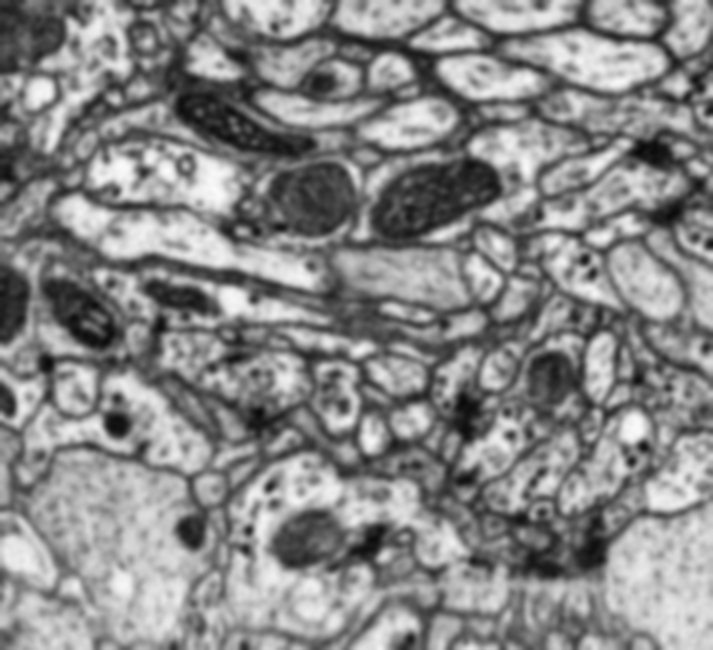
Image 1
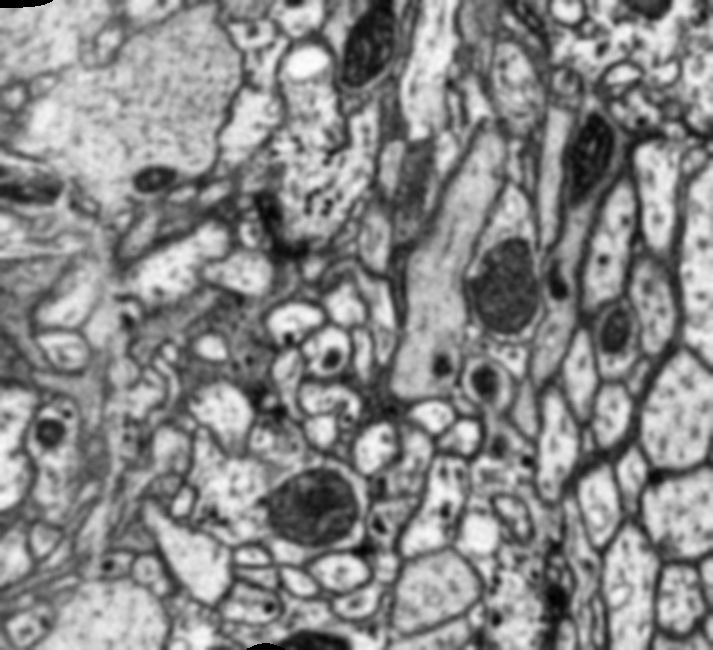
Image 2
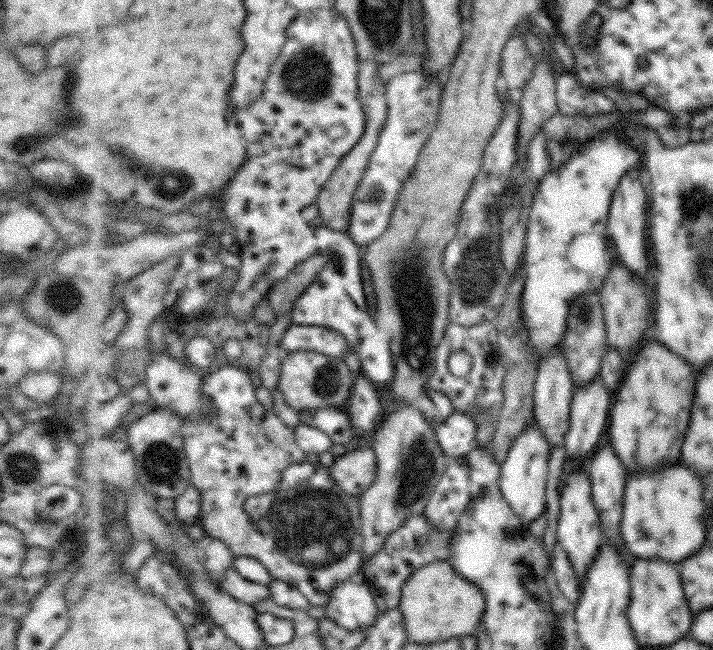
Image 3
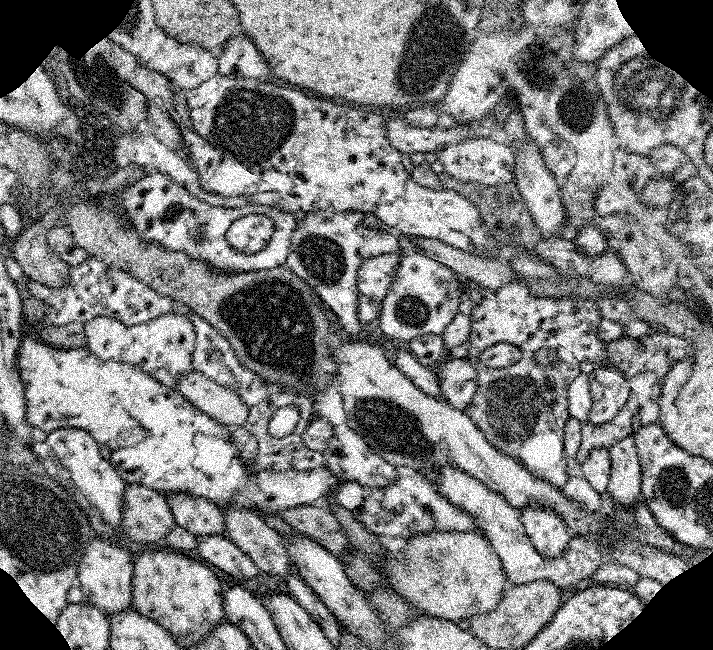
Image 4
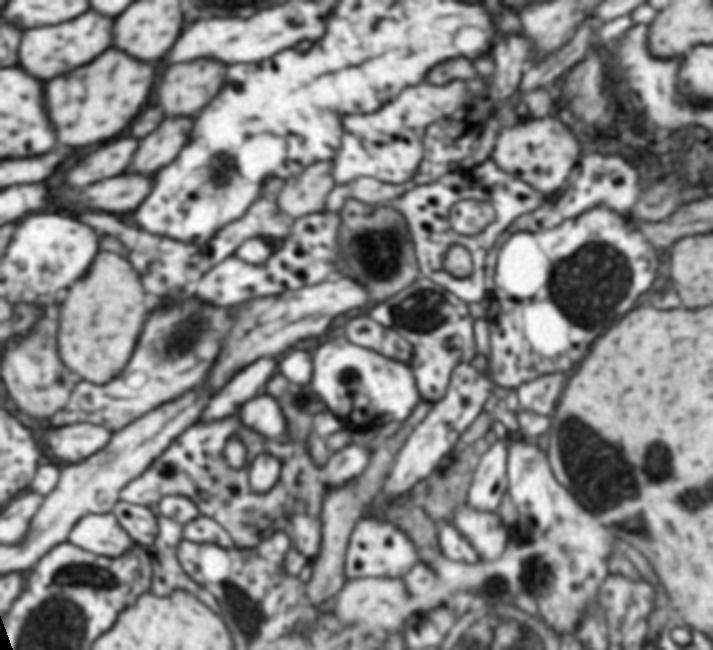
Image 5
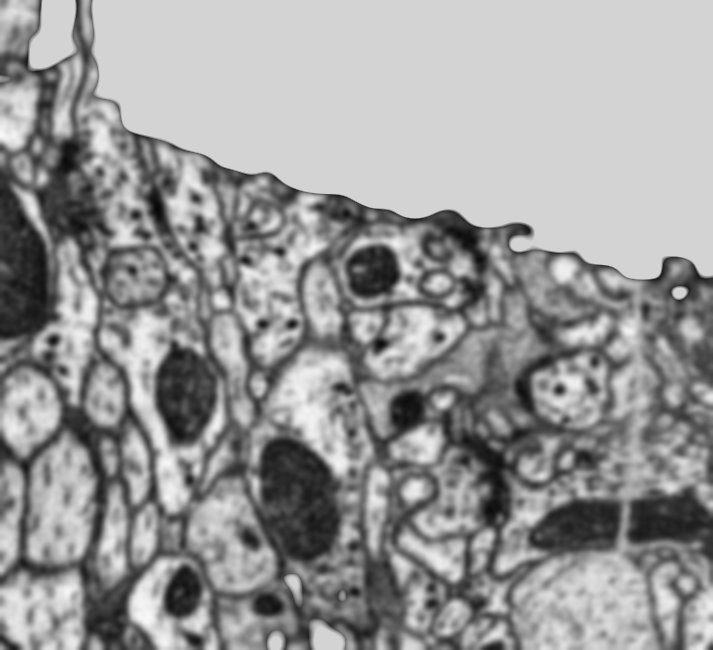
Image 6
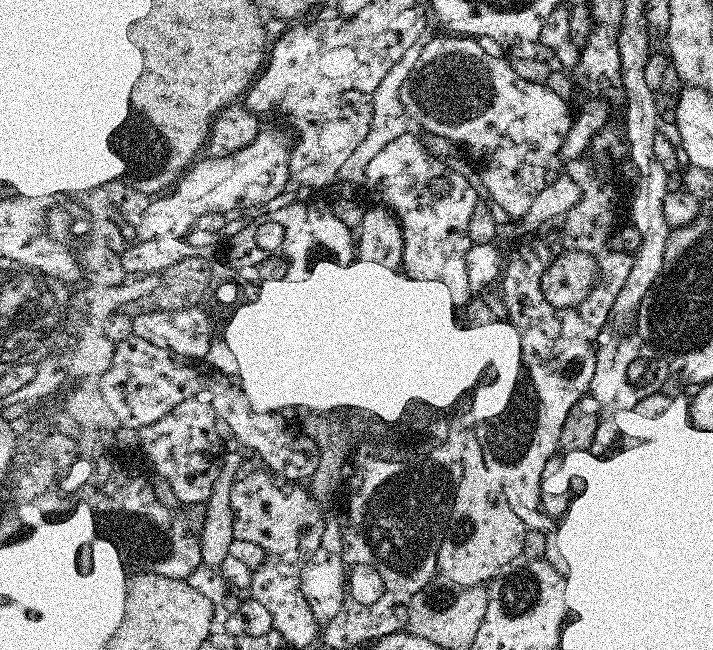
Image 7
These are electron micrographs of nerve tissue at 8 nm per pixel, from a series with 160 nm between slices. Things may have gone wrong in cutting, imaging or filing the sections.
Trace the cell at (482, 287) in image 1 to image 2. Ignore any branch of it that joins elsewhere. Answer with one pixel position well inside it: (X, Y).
(437, 414)

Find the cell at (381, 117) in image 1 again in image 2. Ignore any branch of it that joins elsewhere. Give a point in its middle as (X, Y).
(557, 450)

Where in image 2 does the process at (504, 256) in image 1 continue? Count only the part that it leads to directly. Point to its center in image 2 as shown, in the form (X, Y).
(466, 436)

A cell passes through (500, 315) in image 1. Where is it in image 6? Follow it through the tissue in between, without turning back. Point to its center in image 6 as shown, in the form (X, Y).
(418, 446)

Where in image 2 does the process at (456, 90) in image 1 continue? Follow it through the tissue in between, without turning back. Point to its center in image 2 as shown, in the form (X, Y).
(599, 495)

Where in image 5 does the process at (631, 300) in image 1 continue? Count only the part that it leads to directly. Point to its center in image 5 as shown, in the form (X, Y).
(100, 314)

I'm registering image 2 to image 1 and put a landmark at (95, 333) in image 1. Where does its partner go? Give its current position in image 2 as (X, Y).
(343, 83)

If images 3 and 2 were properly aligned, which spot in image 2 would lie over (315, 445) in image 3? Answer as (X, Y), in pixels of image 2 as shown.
(314, 428)

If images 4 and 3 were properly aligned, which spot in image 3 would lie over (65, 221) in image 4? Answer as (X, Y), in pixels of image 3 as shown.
(496, 42)

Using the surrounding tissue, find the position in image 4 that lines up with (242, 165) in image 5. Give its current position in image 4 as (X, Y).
(226, 462)

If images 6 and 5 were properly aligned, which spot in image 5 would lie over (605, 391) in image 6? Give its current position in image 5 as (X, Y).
(395, 577)

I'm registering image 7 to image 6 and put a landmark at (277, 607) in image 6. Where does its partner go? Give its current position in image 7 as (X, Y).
(422, 609)

